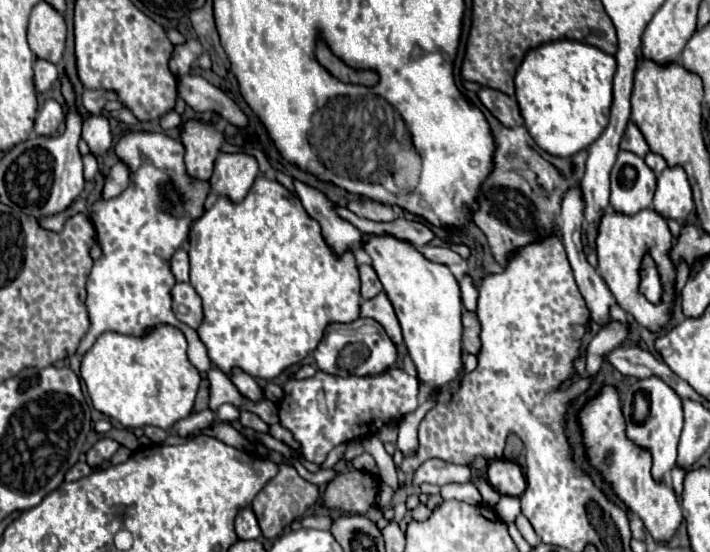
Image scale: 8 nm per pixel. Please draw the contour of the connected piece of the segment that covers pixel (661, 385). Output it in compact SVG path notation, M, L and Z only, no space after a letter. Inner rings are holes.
M658 377L640 379L628 389L628 393L624 397L624 421L626 421L628 439L632 439L632 443L636 443L638 447L644 447L652 455L652 477L656 479L656 483L664 481L666 473L670 473L670 469L676 465L676 447L678 447L680 431L682 431L682 401L680 401L680 397ZM636 393L642 393L644 399L648 401L646 423L632 421L632 401L634 401Z

